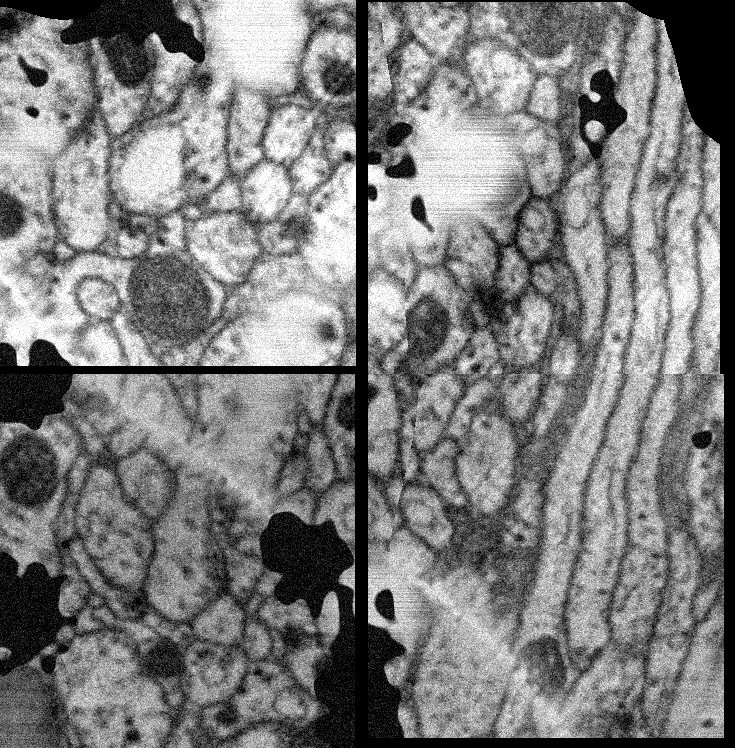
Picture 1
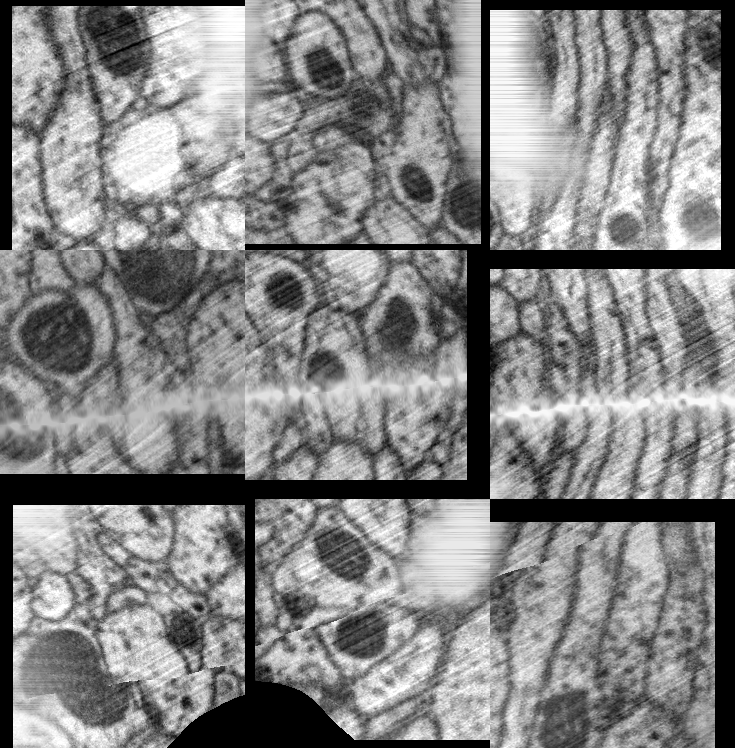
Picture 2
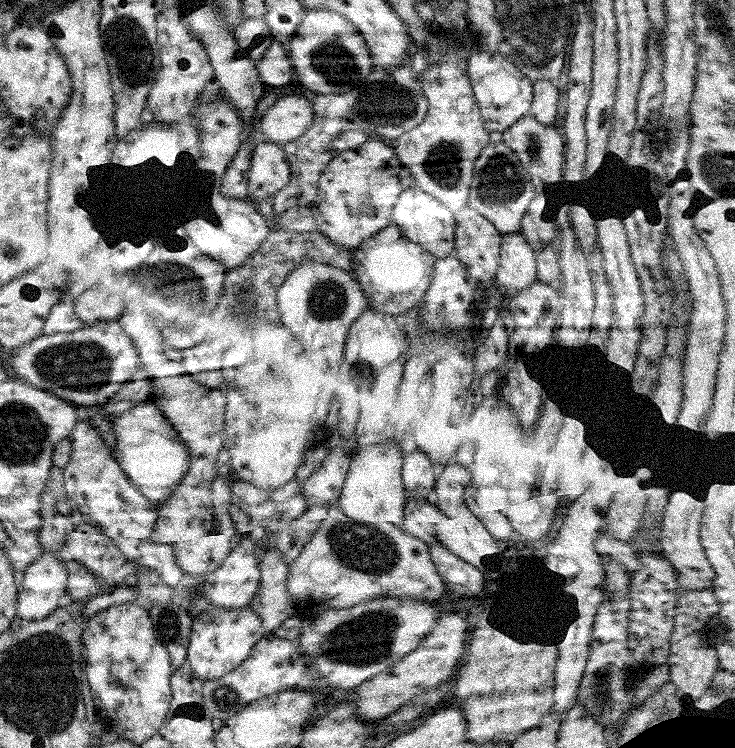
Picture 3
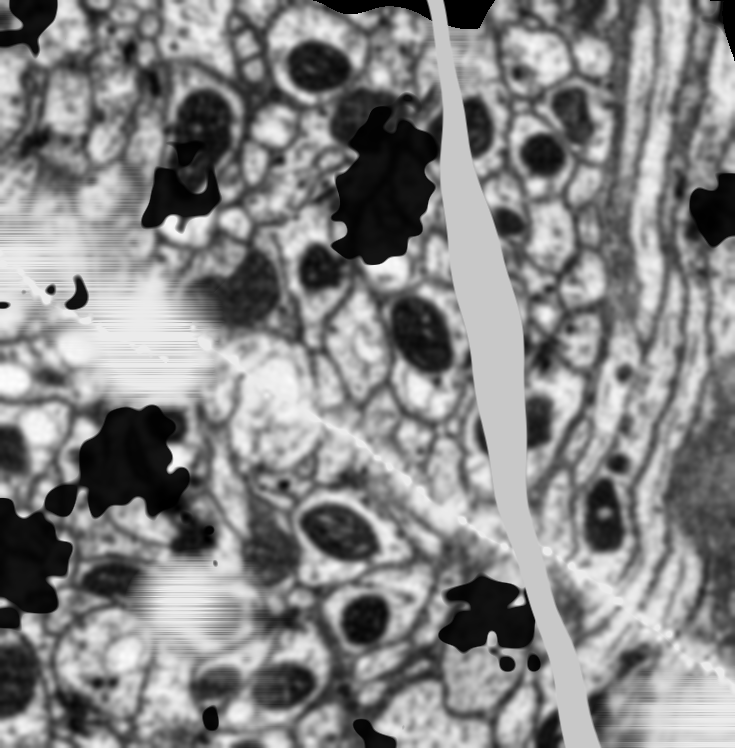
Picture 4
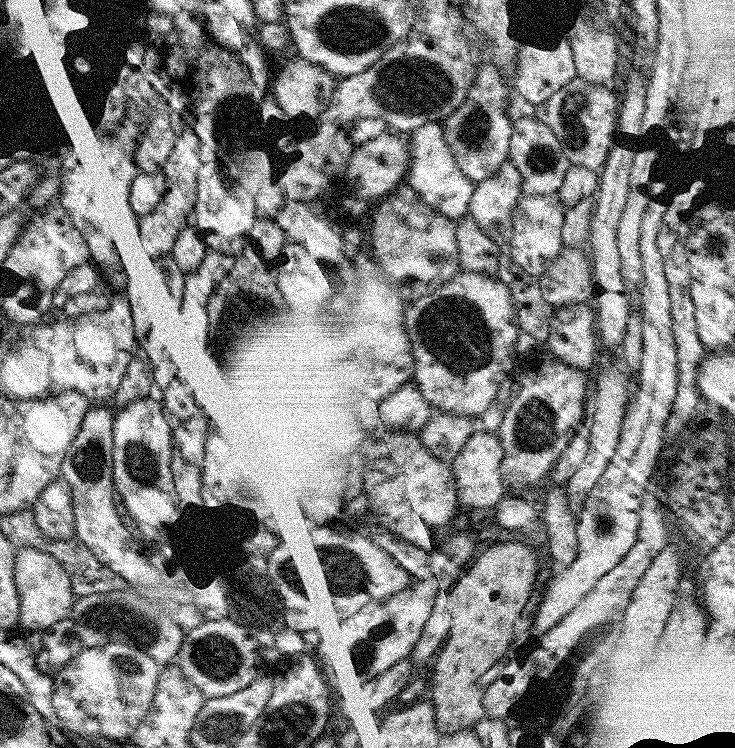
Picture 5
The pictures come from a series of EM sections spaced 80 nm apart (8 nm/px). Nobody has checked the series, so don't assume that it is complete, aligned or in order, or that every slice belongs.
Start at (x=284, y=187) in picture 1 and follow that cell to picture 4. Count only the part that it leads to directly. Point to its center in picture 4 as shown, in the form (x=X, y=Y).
(x=254, y=160)

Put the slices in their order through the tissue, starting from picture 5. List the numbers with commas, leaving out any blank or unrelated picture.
5, 4, 3, 2, 1

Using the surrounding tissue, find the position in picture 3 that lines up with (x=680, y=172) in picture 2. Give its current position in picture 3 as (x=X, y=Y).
(x=695, y=132)

